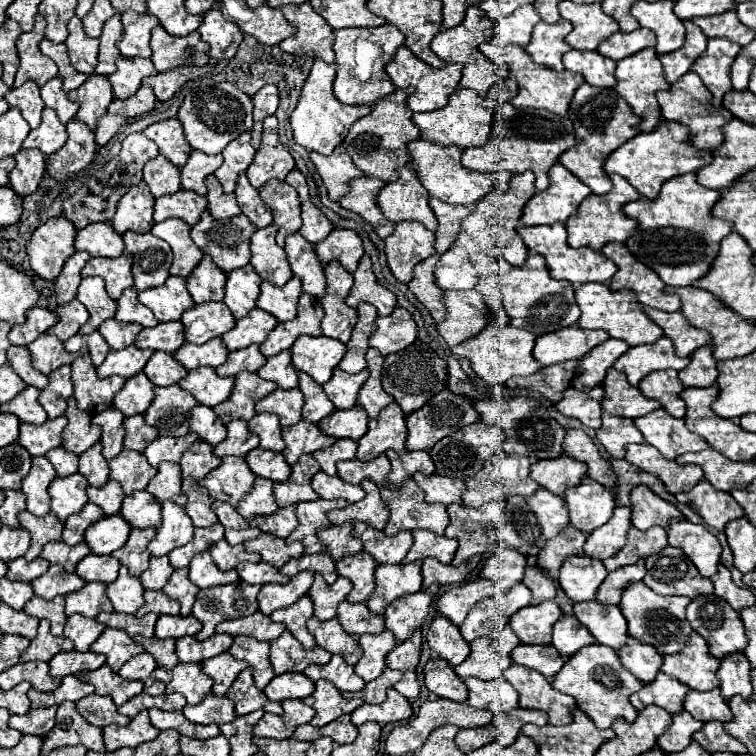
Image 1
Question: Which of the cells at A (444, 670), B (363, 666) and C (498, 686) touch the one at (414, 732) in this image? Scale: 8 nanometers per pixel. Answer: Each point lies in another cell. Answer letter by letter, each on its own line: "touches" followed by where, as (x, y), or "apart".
A: touches (452, 699)
B: apart
C: touches (479, 708)

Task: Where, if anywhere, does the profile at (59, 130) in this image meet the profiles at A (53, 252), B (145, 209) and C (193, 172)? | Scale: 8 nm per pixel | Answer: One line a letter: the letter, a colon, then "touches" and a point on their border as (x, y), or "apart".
A: apart
B: apart
C: apart

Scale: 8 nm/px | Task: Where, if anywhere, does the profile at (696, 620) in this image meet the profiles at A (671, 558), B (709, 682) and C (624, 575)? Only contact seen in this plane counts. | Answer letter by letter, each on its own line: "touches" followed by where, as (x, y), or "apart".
A: touches (701, 595)
B: touches (706, 644)
C: apart

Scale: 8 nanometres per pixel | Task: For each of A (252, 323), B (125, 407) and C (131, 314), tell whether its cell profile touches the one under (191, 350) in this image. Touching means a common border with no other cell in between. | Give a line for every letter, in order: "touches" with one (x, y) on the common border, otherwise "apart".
A: touches (223, 344)
B: apart
C: apart

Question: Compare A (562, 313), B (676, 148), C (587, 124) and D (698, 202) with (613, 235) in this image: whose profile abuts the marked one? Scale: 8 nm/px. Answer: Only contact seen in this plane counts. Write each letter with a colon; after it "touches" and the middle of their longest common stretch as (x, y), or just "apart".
A: apart
B: touches (627, 181)
C: touches (608, 191)
D: touches (629, 217)

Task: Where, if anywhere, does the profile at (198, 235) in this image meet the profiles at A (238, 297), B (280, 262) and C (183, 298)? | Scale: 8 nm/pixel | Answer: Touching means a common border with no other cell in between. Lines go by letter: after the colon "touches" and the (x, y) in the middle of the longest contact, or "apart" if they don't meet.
A: touches (238, 267)
B: touches (249, 245)
C: apart

